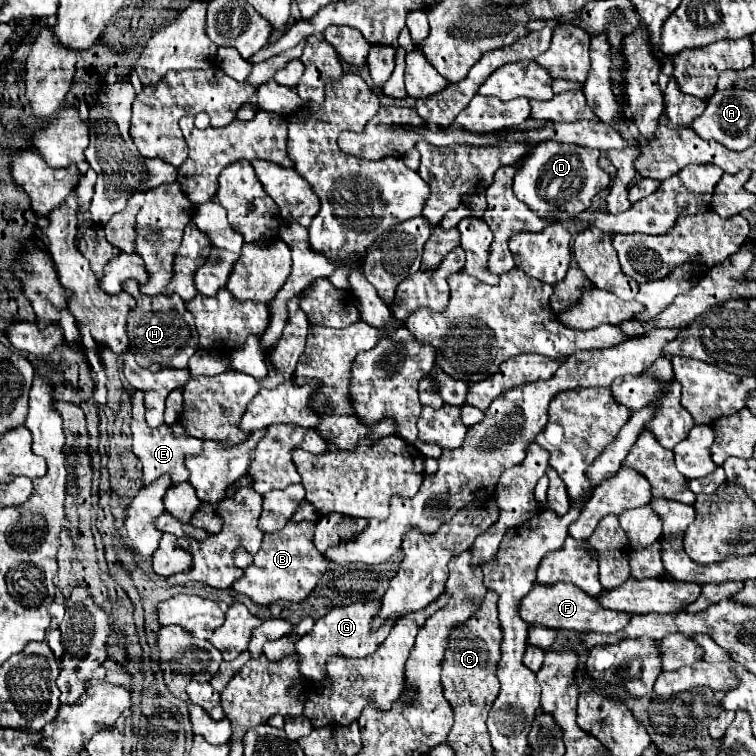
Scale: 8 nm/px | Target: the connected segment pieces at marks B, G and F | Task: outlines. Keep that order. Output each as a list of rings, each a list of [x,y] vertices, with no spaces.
[[[288,523],[288,527],[272,535],[264,535],[262,547],[256,555],[250,555],[246,549],[236,547],[234,565],[242,569],[244,575],[236,579],[232,589],[250,597],[256,605],[270,605],[276,601],[304,601],[328,569],[326,557],[312,545],[314,527],[316,523]]]
[[[352,603],[348,607],[334,607],[326,617],[318,619],[314,629],[296,641],[296,653],[302,657],[300,673],[306,679],[320,681],[326,675],[324,665],[330,655],[334,655],[338,651],[342,651],[348,657],[372,655],[394,625],[394,623],[386,621],[378,631],[372,631],[370,623],[372,623],[372,617],[376,615],[376,611],[378,611],[378,603]]]
[[[556,583],[550,587],[534,585],[534,589],[522,599],[520,615],[528,623],[538,623],[552,629],[574,629],[574,631],[598,631],[616,633],[630,623],[630,613],[604,609],[596,599],[590,599],[572,583]]]

